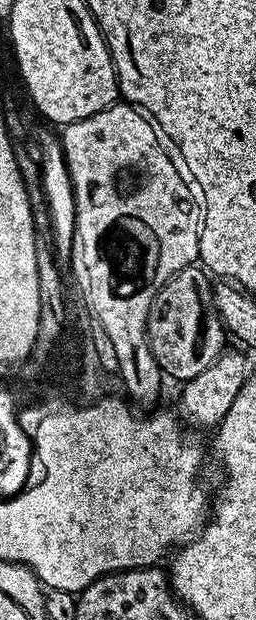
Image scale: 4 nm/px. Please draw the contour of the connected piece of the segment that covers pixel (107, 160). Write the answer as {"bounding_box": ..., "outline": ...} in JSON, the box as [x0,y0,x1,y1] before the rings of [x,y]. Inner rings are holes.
{"bounding_box":[60,103,200,405],"outline":[[[129,103],[112,104],[88,119],[80,119],[65,126],[60,133],[62,154],[74,193],[72,274],[78,280],[78,285],[98,320],[95,322],[104,331],[108,331],[108,339],[112,339],[112,347],[116,350],[118,360],[117,376],[122,377],[126,384],[131,397],[129,400],[139,401],[142,405],[150,405],[157,399],[162,381],[164,382],[162,368],[152,355],[152,347],[146,334],[150,308],[158,292],[180,270],[187,269],[198,261],[200,209],[179,162],[166,154],[167,146],[164,141],[162,146],[161,140],[163,138],[153,120]]]}

